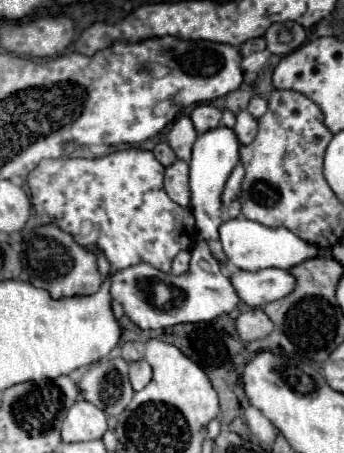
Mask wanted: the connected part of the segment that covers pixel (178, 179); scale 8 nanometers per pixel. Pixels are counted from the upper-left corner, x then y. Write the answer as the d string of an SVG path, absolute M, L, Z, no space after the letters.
M176 161L166 167L164 189L168 197L180 207L190 207L190 187L188 187L188 163Z

